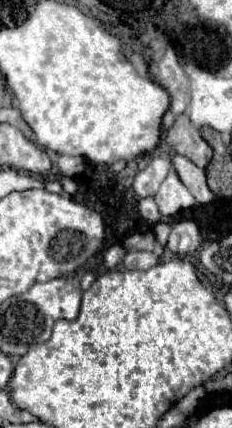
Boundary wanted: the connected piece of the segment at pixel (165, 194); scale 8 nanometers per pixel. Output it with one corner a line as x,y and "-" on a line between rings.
173,170
163,180
163,184
155,196
155,202
157,202
157,208
163,218
171,218
179,210
195,206
195,198
191,196
191,192
185,188
185,184
179,180
179,176

